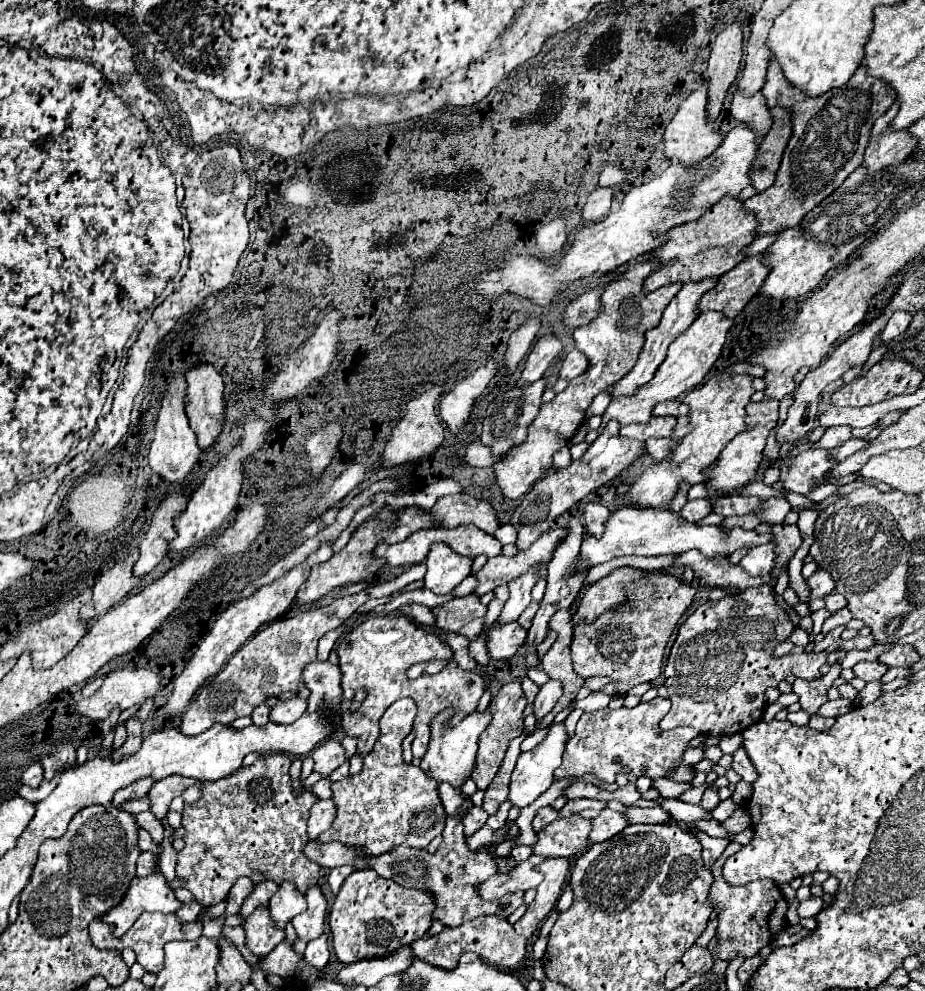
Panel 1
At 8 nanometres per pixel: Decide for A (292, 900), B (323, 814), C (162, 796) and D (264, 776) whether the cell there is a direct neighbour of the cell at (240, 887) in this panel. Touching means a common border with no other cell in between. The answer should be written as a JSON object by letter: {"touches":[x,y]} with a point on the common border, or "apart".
{"A":"apart","B":"apart","C":"apart","D":{"touches":[237,880]}}

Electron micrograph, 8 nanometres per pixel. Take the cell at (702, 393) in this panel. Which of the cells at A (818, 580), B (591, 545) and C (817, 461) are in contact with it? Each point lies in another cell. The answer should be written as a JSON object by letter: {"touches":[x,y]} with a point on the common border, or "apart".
{"A":"apart","B":{"touches":[646,507]},"C":"apart"}

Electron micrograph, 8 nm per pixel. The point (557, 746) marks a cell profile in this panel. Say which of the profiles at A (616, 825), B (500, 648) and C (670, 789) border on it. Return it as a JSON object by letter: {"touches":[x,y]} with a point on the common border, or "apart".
{"A":"apart","B":"apart","C":"apart"}

